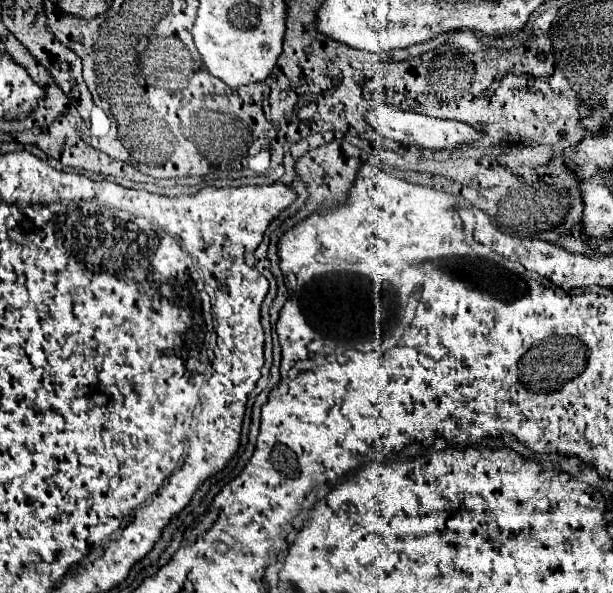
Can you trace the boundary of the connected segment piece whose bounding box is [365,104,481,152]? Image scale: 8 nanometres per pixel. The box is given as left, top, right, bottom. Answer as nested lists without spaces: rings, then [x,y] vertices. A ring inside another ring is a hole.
[[[377,104],[375,108],[371,108],[365,114],[365,120],[385,138],[391,138],[395,142],[401,144],[415,144],[415,146],[423,146],[429,150],[449,150],[453,152],[459,144],[463,142],[475,142],[481,138],[481,134],[477,130],[473,130],[471,126],[457,122],[457,120],[439,120],[439,118],[431,118],[425,114],[417,114],[417,112],[405,112],[397,106],[391,104]]]

